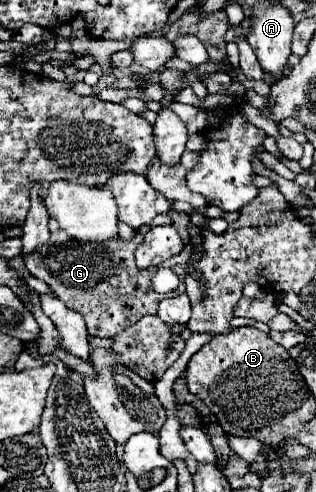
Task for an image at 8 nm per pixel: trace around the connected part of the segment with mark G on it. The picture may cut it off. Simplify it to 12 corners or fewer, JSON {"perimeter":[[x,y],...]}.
{"perimeter":[[57,231],[25,267],[89,335],[115,337],[157,315],[135,239],[79,245]]}

